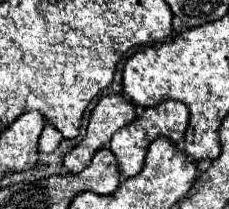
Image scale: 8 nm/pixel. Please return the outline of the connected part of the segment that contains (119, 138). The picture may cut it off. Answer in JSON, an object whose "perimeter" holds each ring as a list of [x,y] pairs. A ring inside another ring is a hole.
{"perimeter":[[[165,100],[153,108],[145,108],[137,118],[135,122],[127,124],[125,128],[121,128],[119,132],[113,134],[113,140],[111,140],[111,152],[115,154],[117,158],[117,164],[119,164],[119,174],[123,178],[131,178],[135,176],[141,166],[143,166],[143,160],[145,160],[145,154],[147,154],[147,148],[149,144],[155,140],[155,138],[169,138],[171,142],[179,142],[183,136],[185,136],[185,130],[187,130],[187,124],[189,124],[189,110],[185,104],[181,102],[175,102],[175,100]]]}

